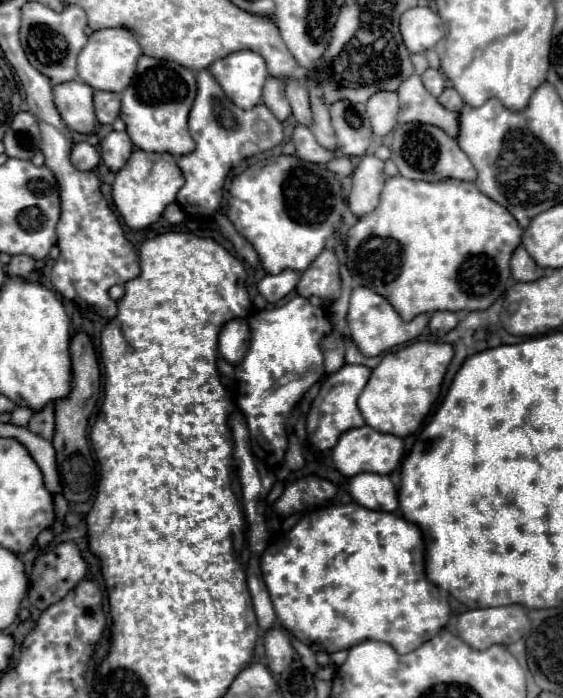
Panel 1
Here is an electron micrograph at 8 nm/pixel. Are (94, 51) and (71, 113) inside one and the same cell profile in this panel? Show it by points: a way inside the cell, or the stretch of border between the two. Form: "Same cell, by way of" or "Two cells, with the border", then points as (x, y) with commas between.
Two cells, with the border (78, 79), (81, 79), (83, 82), (85, 82), (85, 84), (89, 84), (91, 88), (94, 88), (94, 91)

